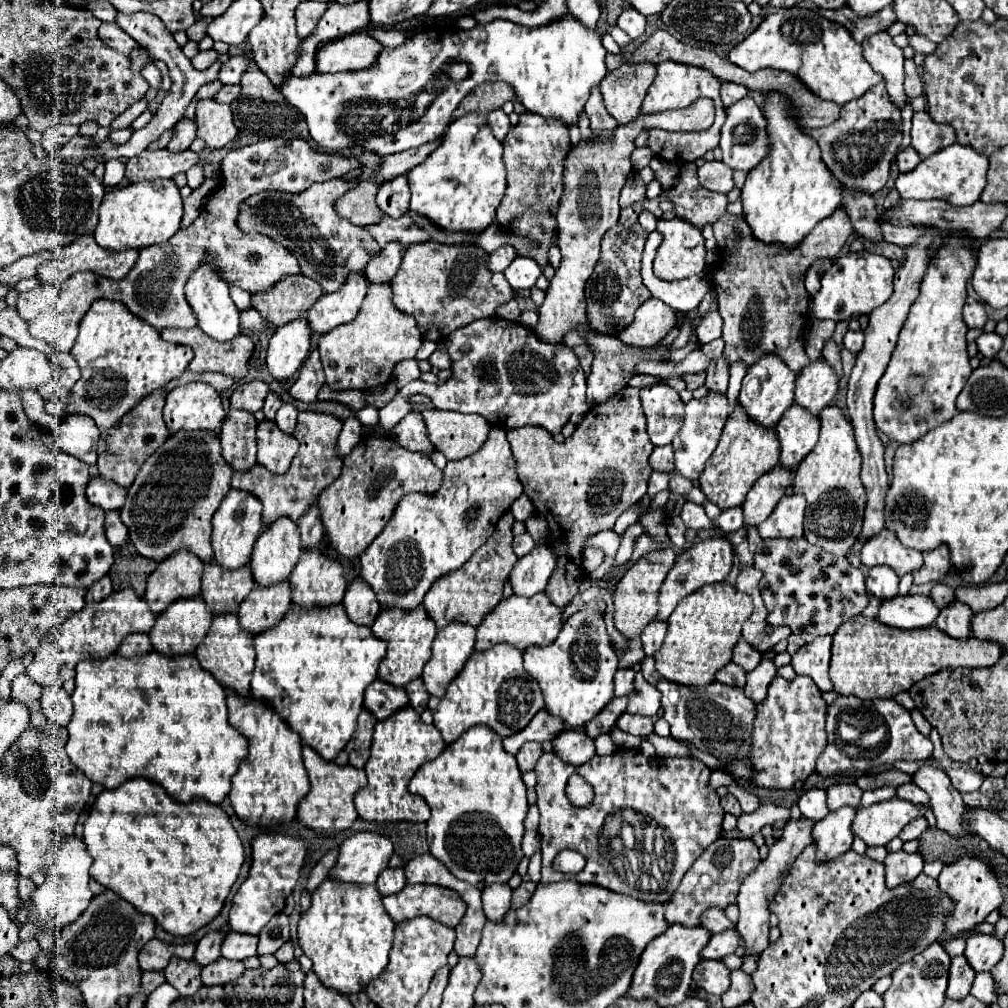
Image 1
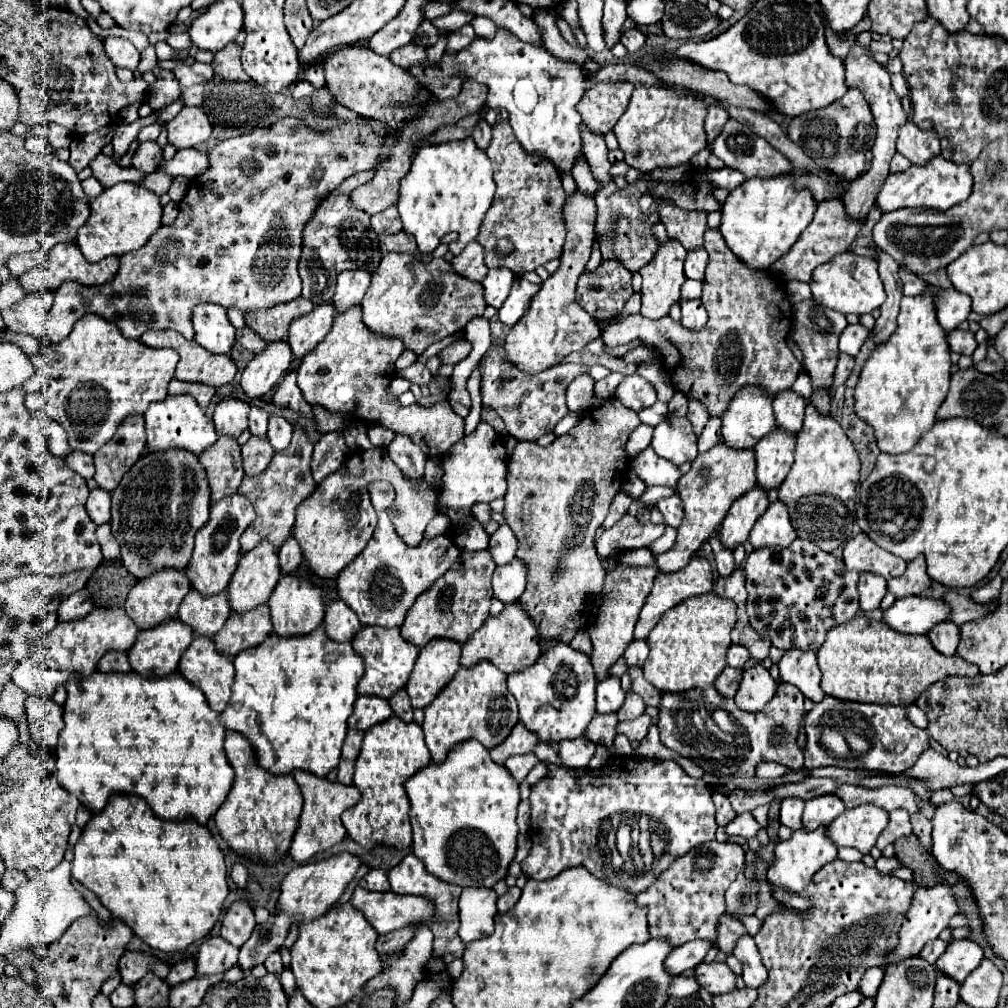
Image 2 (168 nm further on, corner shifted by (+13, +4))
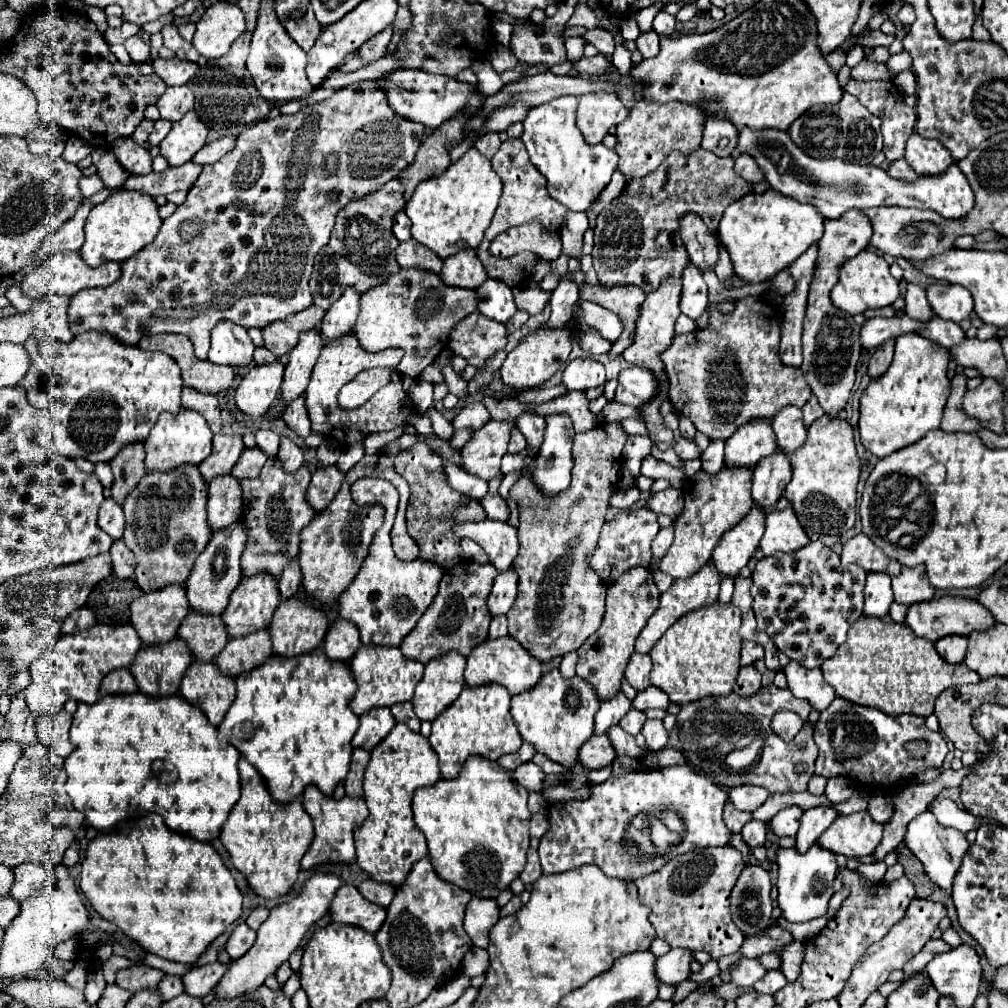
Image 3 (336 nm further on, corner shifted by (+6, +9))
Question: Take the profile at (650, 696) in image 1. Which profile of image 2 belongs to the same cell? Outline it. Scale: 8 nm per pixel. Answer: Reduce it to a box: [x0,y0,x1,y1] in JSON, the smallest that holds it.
[617,693,645,721]

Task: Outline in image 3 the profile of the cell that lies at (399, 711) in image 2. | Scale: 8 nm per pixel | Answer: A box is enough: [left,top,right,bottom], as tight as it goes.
[392,702,420,730]

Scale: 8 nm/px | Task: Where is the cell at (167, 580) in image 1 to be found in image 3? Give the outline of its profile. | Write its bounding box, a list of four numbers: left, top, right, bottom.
[130,584,188,644]

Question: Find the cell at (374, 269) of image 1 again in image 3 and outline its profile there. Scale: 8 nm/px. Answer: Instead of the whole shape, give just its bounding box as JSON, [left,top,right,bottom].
[320,286,360,340]

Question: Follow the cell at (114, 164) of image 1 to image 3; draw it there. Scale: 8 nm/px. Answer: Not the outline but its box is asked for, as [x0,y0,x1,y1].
[80,174,104,198]

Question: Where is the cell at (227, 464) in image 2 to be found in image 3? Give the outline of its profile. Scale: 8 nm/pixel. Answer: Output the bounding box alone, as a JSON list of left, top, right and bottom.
[208,474,242,530]

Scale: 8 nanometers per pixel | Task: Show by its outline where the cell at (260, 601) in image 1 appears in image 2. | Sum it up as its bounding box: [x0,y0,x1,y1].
[213,605,271,657]

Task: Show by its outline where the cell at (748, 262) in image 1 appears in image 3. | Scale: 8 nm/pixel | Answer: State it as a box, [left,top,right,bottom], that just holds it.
[660,296,812,440]

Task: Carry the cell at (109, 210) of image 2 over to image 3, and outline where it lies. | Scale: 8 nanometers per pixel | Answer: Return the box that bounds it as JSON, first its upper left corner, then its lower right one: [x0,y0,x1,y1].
[80,188,162,268]

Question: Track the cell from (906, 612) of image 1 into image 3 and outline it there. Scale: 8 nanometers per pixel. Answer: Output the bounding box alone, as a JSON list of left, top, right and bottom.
[906,596,996,642]

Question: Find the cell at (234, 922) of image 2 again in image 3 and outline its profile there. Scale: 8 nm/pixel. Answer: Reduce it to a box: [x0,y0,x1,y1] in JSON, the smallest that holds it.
[226,922,256,958]

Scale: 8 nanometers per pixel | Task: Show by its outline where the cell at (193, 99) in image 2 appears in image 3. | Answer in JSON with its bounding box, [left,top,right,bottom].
[156,86,194,122]

